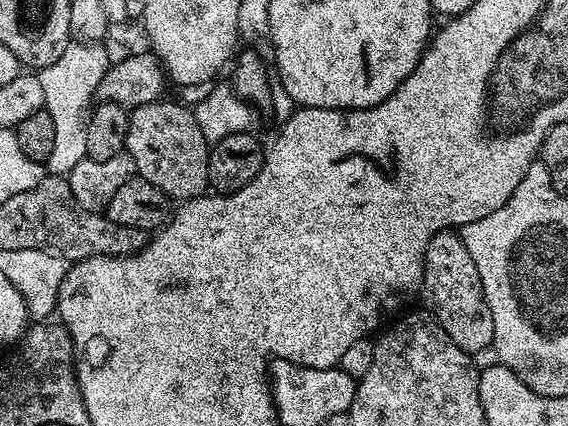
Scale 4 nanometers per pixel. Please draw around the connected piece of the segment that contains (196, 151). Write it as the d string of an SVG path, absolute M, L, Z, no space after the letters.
M152 102L129 111L124 153L135 160L137 174L171 200L200 198L209 186L210 142L199 129L192 109L177 102Z

